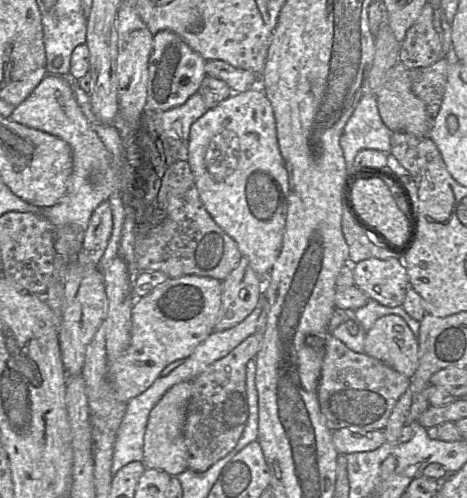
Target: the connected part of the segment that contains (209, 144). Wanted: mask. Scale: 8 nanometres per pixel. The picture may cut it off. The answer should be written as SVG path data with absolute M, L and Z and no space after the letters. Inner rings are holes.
M260 80L259 87L251 88L245 92L232 94L216 107L207 110L205 114L203 114L191 125L188 141L187 162L189 163L193 173L200 200L207 212L210 214L215 223L236 242L241 255L248 259L254 272L261 279L267 278L282 248L288 209L289 180L288 172L279 149L274 111L268 98L260 88Z

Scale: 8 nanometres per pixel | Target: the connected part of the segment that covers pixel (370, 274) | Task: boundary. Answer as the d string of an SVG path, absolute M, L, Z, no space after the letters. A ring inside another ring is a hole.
M369 258L351 265L354 285L369 299L391 308L402 305L409 287L402 258Z

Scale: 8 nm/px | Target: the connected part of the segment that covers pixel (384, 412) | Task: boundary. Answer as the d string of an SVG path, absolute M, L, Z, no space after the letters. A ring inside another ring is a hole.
M331 333L325 336L324 347L317 395L326 426L331 431L350 427L382 430L398 399L408 389L410 378L374 357L350 350Z

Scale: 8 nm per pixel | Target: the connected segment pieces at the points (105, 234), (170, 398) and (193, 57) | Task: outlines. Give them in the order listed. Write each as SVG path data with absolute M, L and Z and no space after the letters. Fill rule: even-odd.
M108 201L102 202L93 212L85 232L77 262L82 267L98 267L112 232L112 211Z
M181 382L170 388L150 412L144 437L143 463L146 468L164 471L173 477L188 469L184 424L191 396L192 382Z
M162 30L156 33L148 65L146 112L164 112L184 104L198 91L206 76L205 62L174 32Z

